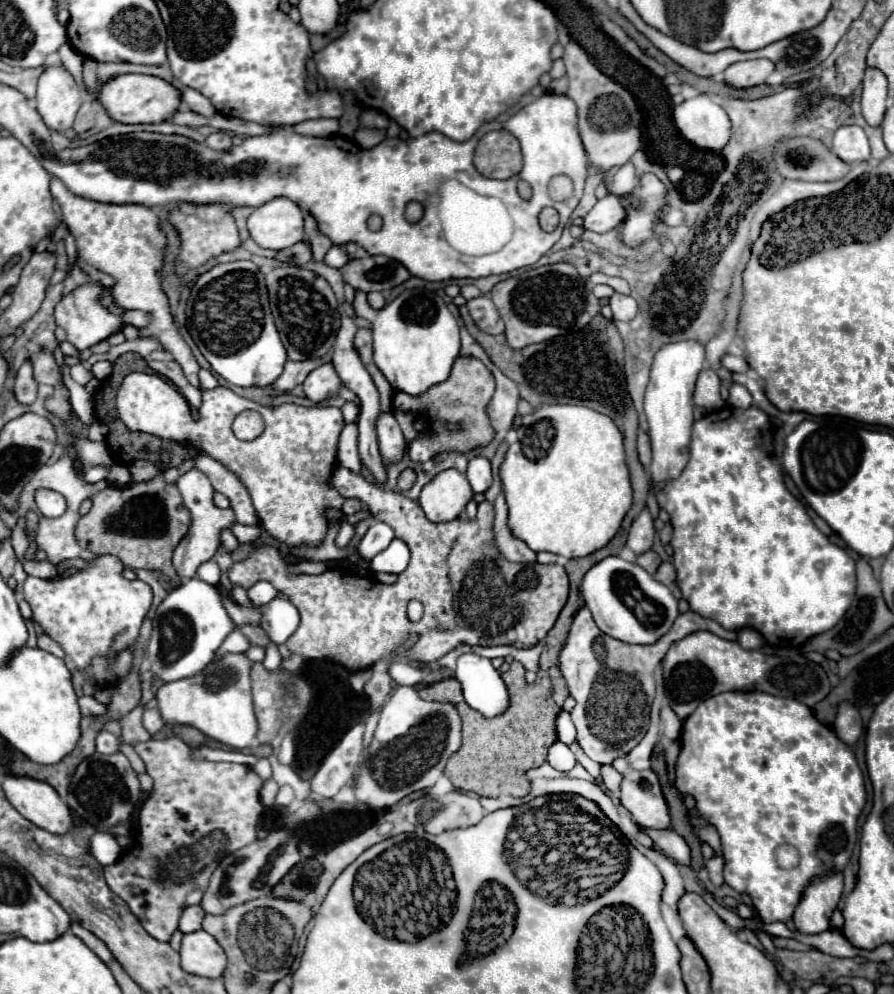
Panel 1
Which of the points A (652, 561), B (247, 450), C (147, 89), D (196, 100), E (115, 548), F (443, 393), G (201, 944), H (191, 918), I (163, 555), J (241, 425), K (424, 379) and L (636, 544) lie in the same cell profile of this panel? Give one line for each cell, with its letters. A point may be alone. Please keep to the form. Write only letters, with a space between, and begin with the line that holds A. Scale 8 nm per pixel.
A
B
C
D
E I
F
G
H
J
K
L

